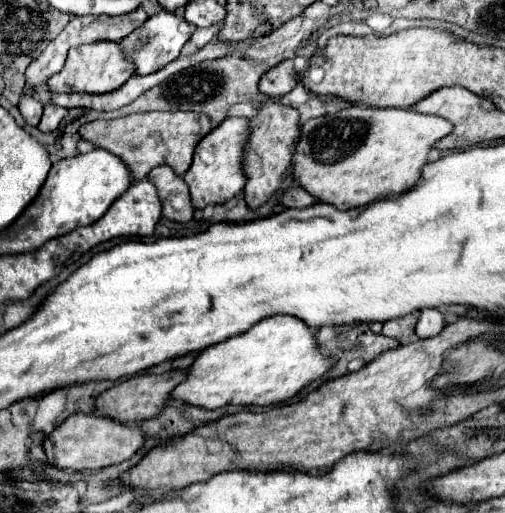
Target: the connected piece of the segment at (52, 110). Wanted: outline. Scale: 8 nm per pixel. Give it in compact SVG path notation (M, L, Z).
M47 104L45 106L45 112L43 112L43 118L41 118L41 122L39 122L37 128L41 132L53 132L53 130L57 130L65 114L67 114L65 108L59 108L55 104Z

